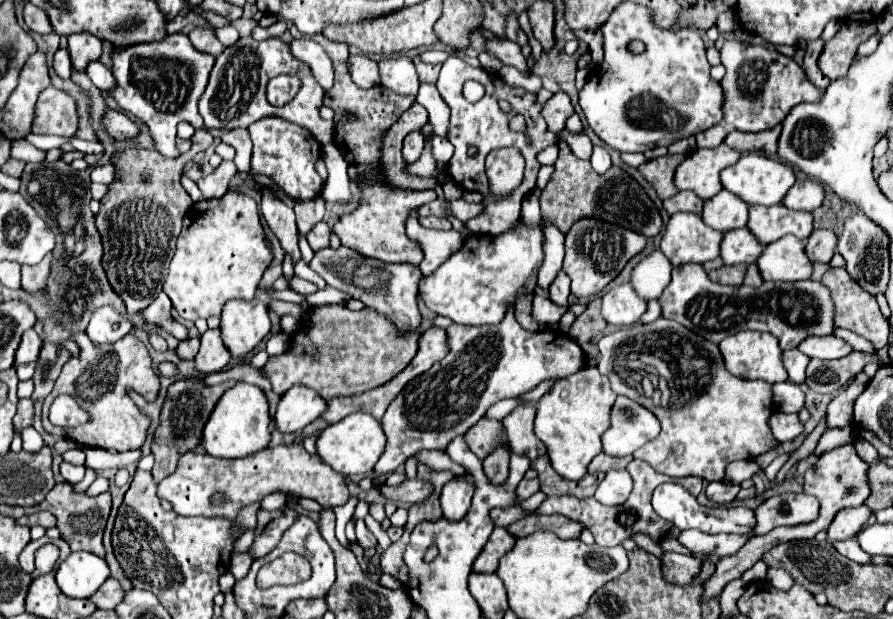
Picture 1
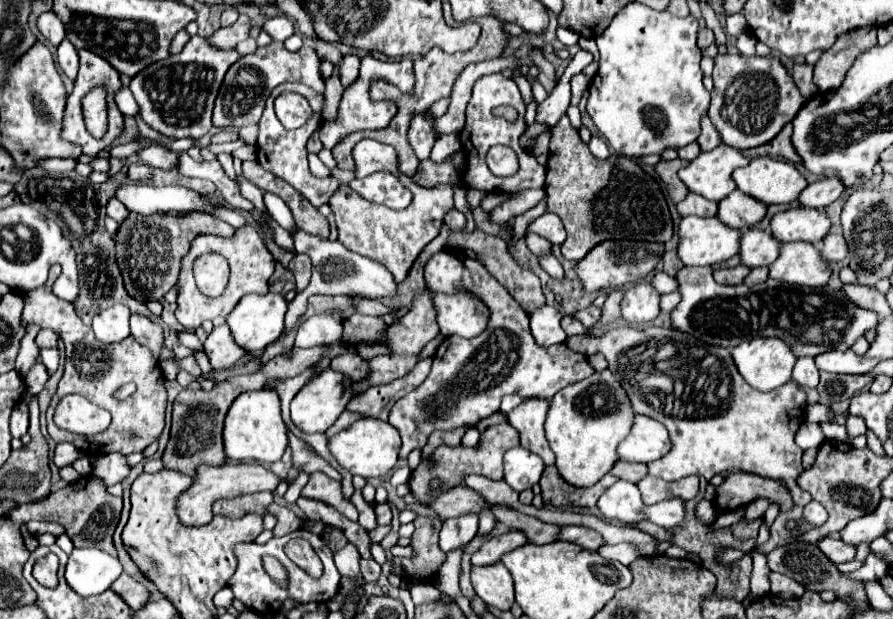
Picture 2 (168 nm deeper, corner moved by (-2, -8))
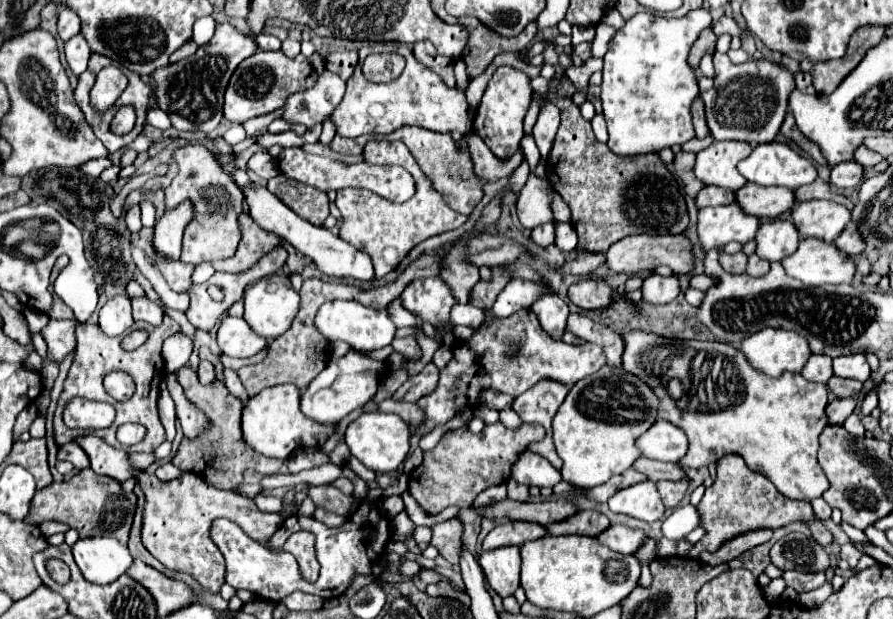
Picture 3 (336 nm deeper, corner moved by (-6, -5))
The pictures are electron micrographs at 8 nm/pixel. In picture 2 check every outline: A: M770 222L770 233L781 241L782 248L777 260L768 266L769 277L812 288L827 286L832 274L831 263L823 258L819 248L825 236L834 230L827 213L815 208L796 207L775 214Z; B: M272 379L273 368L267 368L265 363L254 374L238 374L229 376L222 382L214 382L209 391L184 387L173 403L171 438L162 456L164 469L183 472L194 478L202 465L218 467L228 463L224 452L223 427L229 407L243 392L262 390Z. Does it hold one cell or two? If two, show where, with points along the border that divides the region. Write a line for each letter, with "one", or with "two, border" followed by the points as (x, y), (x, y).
A: two, border (782, 243), (801, 240), (809, 241), (818, 246)
B: one

